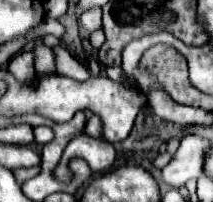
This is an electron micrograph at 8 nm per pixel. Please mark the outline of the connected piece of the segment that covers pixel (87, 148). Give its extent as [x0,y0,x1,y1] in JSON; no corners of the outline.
[63,133,115,173]

